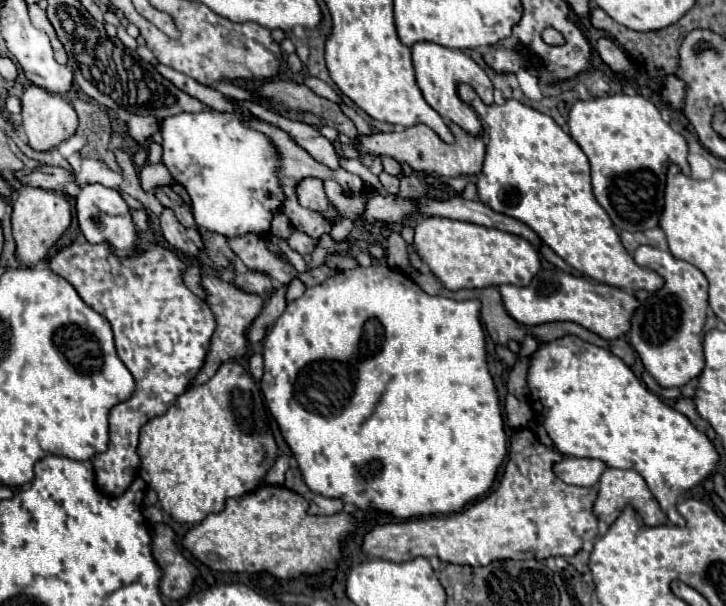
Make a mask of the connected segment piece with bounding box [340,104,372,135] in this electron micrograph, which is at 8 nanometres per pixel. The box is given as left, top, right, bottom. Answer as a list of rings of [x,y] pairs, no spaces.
[[[341,104],[340,105],[341,110],[344,112],[344,114],[353,121],[354,125],[356,126],[357,130],[362,135],[370,135],[372,133],[371,127],[368,125],[368,123],[356,112],[355,109],[352,109],[351,107]]]

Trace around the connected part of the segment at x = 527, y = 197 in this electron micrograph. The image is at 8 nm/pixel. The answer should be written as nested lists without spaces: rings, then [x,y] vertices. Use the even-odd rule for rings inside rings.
[[[459,85],[457,93],[461,101],[465,101],[469,107],[475,109],[479,119],[487,127],[487,137],[489,137],[487,155],[481,175],[477,175],[479,199],[485,205],[529,225],[541,237],[541,241],[547,243],[565,263],[569,263],[571,267],[575,267],[577,271],[589,275],[599,283],[607,283],[611,287],[619,287],[627,291],[641,291],[641,289],[657,291],[663,287],[663,279],[655,271],[639,267],[621,245],[609,215],[595,201],[591,193],[589,161],[585,153],[549,115],[543,115],[515,99],[507,99],[503,105],[495,105],[495,103],[485,105],[469,85]]]

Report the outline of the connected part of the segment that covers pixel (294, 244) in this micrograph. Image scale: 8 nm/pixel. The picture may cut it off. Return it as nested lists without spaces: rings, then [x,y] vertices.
[[[293,227],[293,231],[291,231],[287,243],[289,243],[289,247],[291,247],[293,251],[297,251],[297,253],[301,253],[301,255],[313,253],[315,247],[317,247],[317,241],[315,241],[313,237],[309,237],[307,233],[301,233],[301,231],[295,229],[295,227]]]

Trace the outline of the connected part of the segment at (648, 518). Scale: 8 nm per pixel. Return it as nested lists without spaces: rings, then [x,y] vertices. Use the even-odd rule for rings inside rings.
[[[605,469],[599,479],[599,495],[593,505],[593,515],[599,521],[605,521],[607,525],[613,525],[613,521],[619,517],[619,513],[625,509],[625,505],[631,505],[645,521],[645,525],[661,525],[667,523],[667,515],[661,511],[657,499],[651,495],[645,479],[633,471],[633,469]]]

